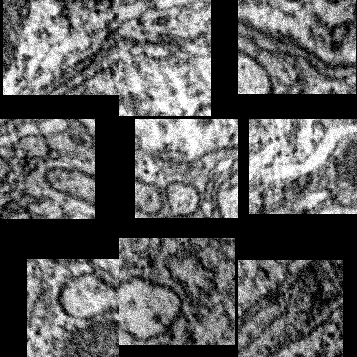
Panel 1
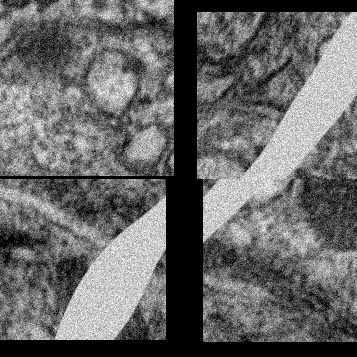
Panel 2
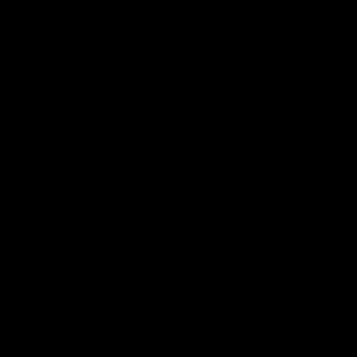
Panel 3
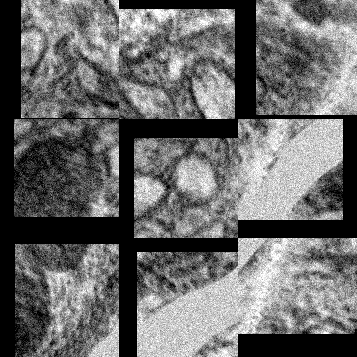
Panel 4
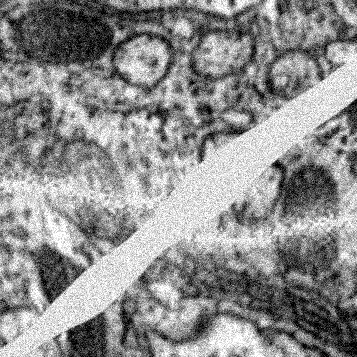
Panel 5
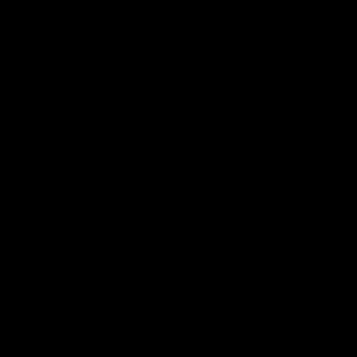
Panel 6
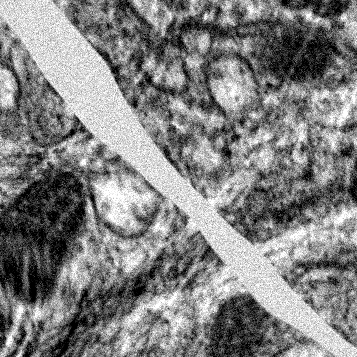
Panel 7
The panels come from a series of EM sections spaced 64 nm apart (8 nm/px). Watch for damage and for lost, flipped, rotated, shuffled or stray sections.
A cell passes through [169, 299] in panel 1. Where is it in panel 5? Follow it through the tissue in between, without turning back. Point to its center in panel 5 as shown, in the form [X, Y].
[255, 191]

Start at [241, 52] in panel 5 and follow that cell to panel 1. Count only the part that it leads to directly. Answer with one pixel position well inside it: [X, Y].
[184, 200]

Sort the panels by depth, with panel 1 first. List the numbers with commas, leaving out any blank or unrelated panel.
1, 4, 2, 7, 5

